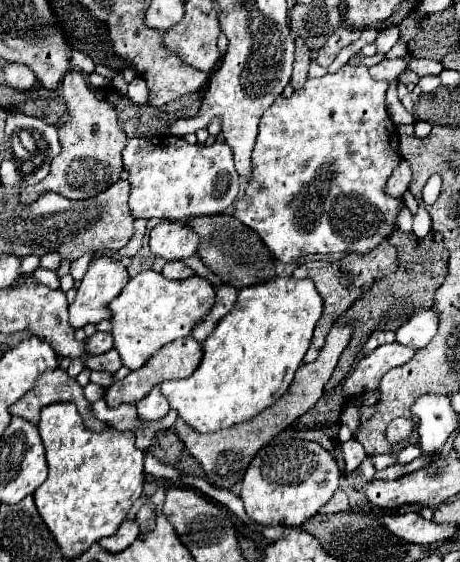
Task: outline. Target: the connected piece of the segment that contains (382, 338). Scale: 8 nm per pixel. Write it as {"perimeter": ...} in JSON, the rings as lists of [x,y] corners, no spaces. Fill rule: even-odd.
{"perimeter":[[[375,330],[375,332],[369,336],[369,340],[365,342],[365,346],[363,346],[363,354],[373,352],[377,346],[387,344],[387,342],[395,342],[395,332],[383,332],[383,330]]]}

